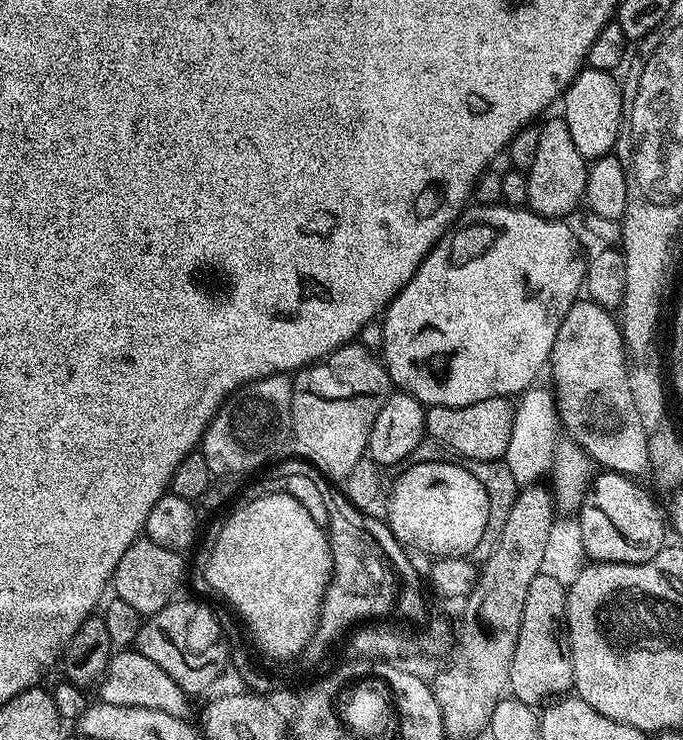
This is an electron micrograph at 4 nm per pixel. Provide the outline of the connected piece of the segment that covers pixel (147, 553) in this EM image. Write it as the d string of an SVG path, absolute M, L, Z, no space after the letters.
M147 538L135 540L130 550L122 554L112 575L110 588L111 591L116 591L113 592L115 599L134 606L134 610L138 610L141 617L152 616L167 604L171 604L177 595L176 587L184 576L184 559L181 553L166 550L166 546L158 546L158 542L153 540Z

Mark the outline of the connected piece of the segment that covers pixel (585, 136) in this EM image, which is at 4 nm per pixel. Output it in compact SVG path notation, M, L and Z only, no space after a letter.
M585 67L568 85L562 97L562 115L570 126L570 138L578 146L578 154L586 158L607 156L616 147L621 124L625 118L621 81L611 72Z

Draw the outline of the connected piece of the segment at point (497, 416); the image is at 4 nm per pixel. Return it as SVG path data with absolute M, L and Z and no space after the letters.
M508 396L482 398L482 402L470 402L470 406L457 408L433 404L424 413L424 430L449 453L475 460L503 461L510 446L510 434L514 434L515 413L513 401Z

